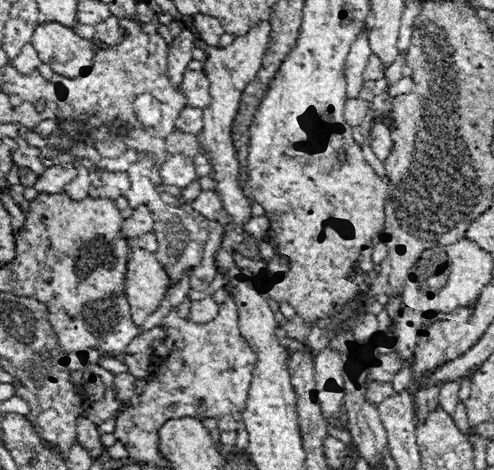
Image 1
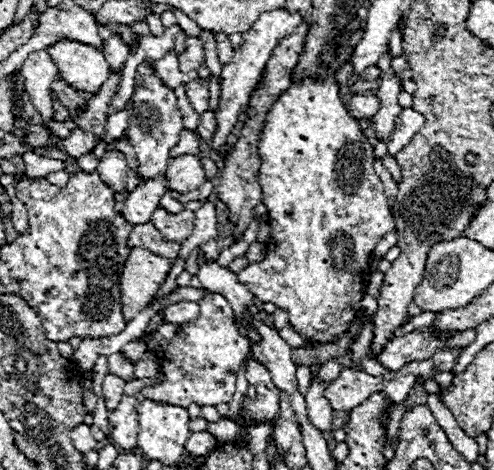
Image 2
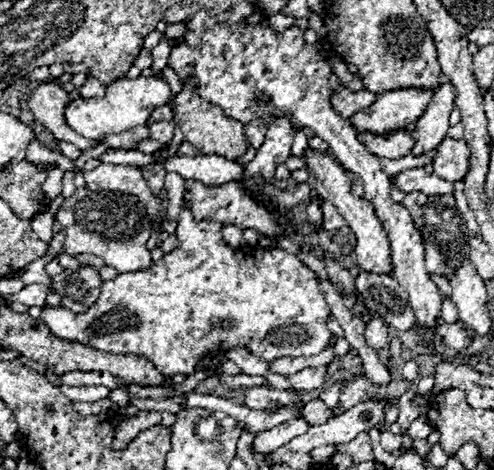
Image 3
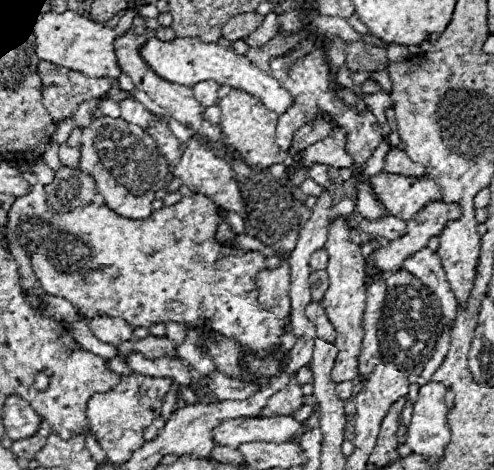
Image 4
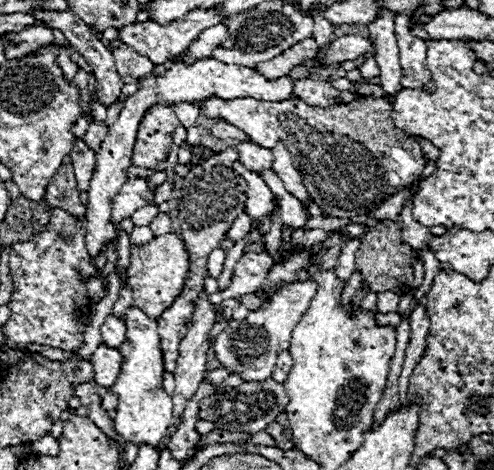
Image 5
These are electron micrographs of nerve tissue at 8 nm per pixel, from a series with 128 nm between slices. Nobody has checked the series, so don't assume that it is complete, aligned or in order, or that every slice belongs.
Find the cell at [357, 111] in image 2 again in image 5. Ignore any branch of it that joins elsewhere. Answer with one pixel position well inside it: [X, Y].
[181, 84]

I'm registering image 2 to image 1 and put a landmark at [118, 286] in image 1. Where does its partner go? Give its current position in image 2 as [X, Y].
[108, 283]

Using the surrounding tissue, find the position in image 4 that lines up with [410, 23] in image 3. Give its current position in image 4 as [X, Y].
[477, 115]

